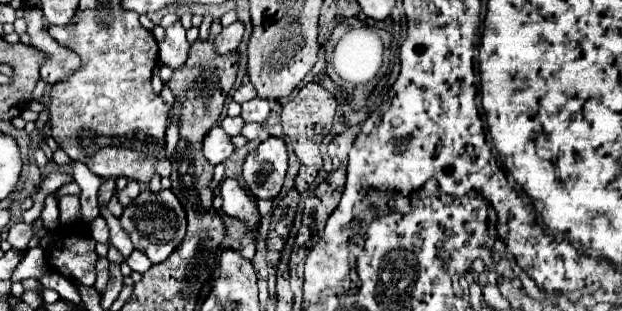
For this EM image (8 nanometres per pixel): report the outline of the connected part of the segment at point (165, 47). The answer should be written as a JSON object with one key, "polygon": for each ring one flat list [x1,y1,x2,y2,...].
{"polygon":[[174,22,170,28,166,28,166,36,162,42,158,42,160,48,160,60,162,64,170,66,170,68,178,68,186,62,188,58,188,40,186,40,186,30,184,26,178,22]]}

